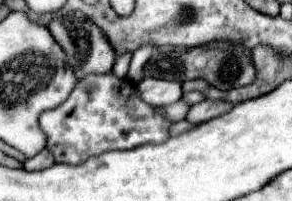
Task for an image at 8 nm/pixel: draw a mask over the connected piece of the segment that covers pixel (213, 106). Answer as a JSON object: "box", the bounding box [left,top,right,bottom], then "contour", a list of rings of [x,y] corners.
{"box":[187,99,233,123],"contour":[[[205,99],[197,105],[193,105],[187,113],[187,121],[189,123],[203,123],[207,119],[213,119],[215,115],[223,115],[231,109],[233,103],[223,103],[223,101],[211,101],[211,99]]]}

